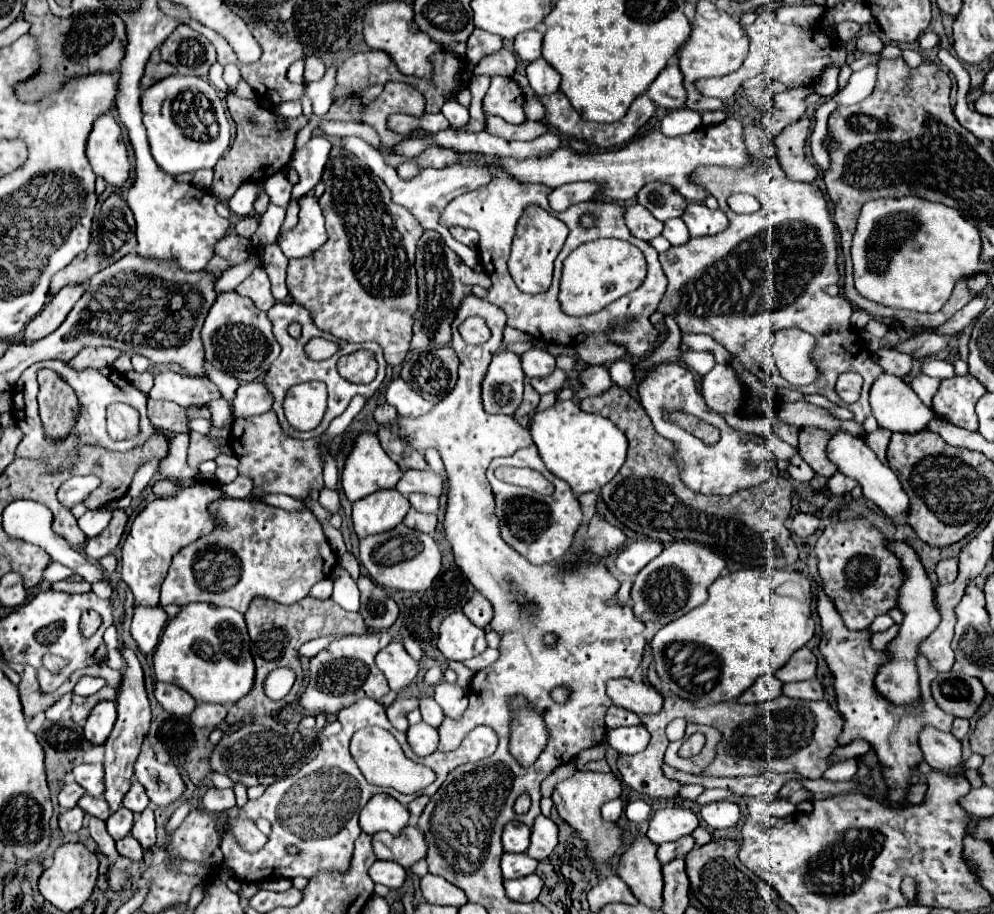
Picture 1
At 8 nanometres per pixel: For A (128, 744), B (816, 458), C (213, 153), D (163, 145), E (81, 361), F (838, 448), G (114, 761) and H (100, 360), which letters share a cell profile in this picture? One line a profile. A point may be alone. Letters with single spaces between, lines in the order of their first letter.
A G
B
C D
E H
F

